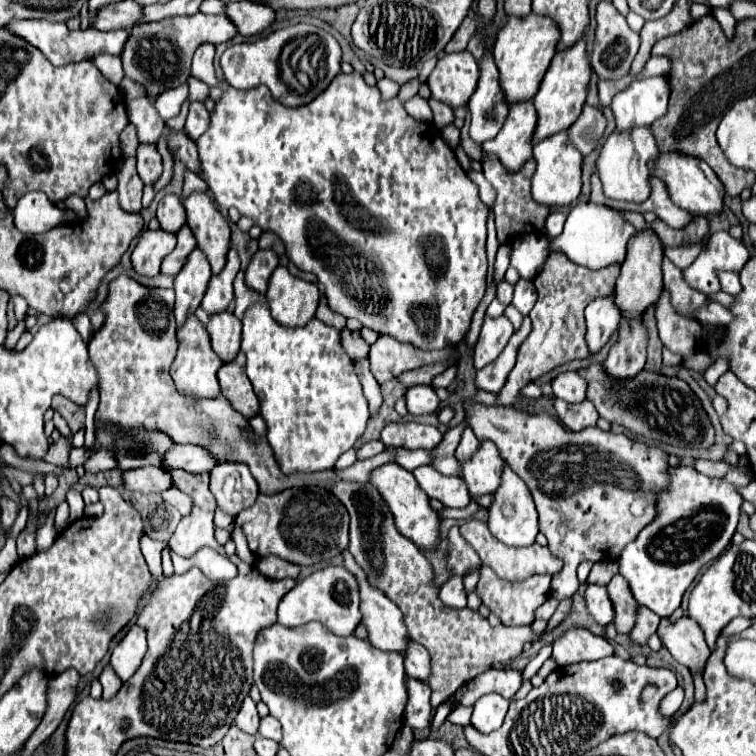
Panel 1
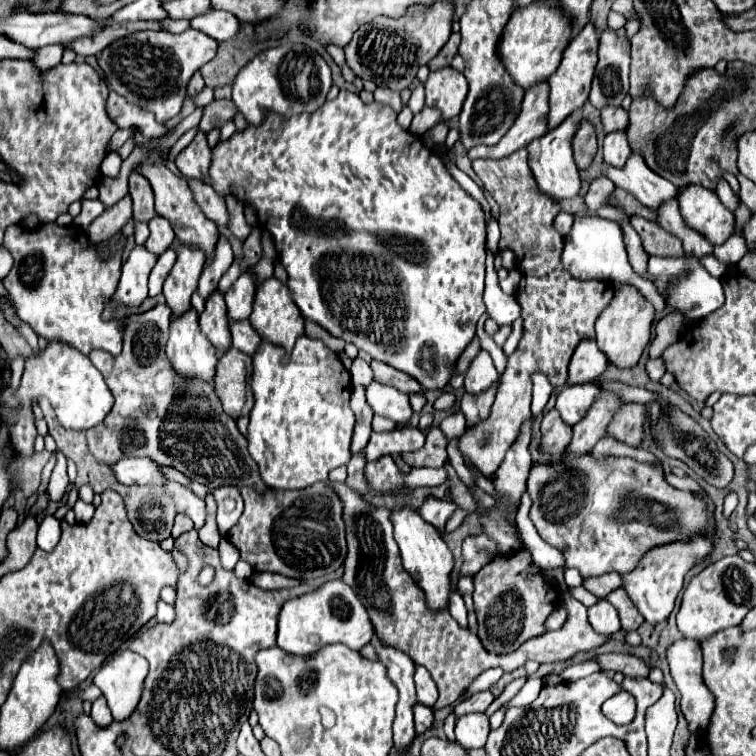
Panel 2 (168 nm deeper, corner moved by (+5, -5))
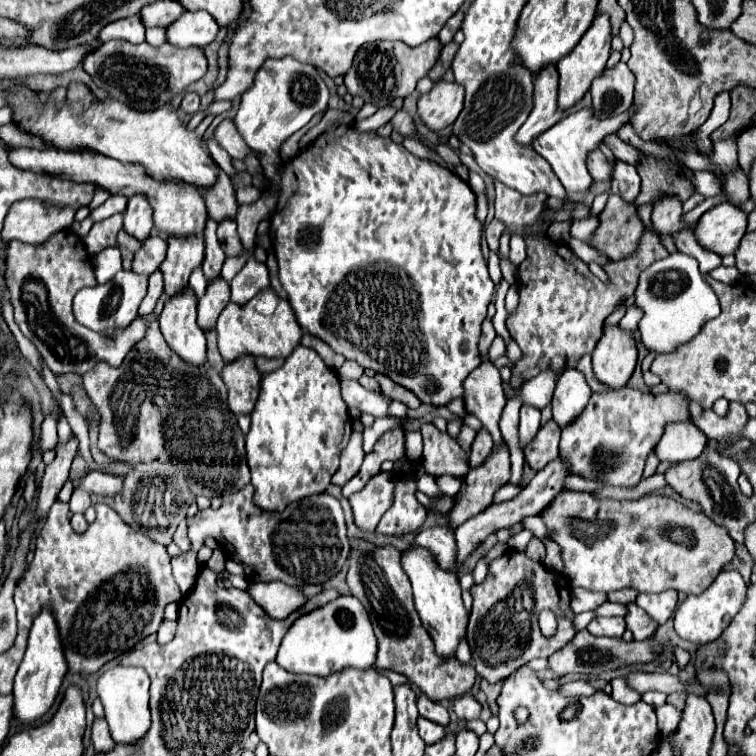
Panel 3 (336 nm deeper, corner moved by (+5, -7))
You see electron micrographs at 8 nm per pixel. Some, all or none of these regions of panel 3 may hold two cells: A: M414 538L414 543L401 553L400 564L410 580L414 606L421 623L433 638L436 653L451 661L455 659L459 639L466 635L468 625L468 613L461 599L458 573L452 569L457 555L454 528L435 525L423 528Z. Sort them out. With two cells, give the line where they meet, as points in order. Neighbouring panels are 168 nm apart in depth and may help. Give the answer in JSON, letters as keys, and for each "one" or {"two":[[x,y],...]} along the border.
{"A":{"two":[[414,543],[416,542],[426,547],[442,567],[451,569]]}}

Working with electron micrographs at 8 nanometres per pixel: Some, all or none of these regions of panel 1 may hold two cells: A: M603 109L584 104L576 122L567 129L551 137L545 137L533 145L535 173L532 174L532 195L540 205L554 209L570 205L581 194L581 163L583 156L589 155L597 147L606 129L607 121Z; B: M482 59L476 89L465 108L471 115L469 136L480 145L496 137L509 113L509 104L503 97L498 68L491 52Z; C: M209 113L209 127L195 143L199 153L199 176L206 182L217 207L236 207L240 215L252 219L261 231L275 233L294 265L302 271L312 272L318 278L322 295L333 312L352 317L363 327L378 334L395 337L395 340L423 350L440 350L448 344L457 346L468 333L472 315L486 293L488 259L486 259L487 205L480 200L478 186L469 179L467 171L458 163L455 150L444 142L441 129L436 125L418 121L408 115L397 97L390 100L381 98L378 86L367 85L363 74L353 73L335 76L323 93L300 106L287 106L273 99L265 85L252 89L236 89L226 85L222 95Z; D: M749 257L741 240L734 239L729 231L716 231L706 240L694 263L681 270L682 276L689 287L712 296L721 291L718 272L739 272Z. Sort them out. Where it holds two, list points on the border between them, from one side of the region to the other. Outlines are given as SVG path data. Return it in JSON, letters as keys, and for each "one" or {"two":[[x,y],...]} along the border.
{"A":{"two":[[567,131],[571,144],[583,155]]},"B":"one","C":"one","D":"one"}

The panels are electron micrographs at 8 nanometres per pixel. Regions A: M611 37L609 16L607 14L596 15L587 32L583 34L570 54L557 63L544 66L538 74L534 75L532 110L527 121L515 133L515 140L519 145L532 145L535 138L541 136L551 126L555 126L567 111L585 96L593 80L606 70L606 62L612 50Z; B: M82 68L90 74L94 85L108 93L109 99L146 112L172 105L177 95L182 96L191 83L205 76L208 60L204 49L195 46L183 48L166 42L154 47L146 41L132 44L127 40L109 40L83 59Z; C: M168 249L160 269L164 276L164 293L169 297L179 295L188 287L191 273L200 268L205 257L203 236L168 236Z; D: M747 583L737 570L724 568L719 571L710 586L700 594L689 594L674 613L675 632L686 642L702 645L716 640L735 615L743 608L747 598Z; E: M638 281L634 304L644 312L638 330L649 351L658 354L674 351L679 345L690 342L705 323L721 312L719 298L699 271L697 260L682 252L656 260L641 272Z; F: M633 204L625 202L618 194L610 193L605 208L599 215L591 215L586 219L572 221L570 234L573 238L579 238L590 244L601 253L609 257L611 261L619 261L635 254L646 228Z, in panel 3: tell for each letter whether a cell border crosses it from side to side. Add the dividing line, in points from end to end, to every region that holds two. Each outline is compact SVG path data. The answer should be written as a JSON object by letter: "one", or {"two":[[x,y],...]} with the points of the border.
{"A":{"two":[[556,63],[555,67],[558,76],[556,106],[564,114]]},"B":"one","C":"one","D":"one","E":"one","F":{"two":[[598,215],[599,225],[594,232],[591,242]]}}

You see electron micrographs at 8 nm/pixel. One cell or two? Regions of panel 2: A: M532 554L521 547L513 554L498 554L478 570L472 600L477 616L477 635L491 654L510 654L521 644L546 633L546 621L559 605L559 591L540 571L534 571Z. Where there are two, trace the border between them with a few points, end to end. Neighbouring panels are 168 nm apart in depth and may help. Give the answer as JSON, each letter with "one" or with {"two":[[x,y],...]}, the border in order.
{"A":"one"}

